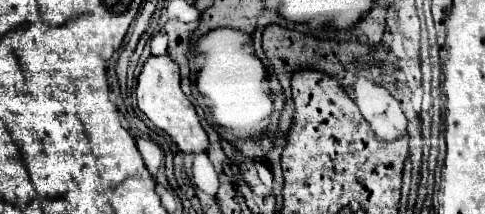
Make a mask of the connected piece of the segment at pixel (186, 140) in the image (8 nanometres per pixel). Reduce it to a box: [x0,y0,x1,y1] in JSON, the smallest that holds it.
[136,54,208,154]

